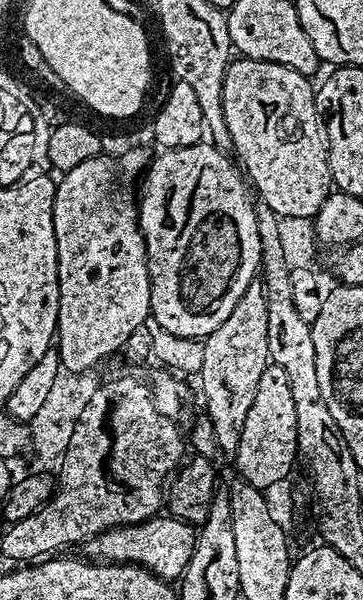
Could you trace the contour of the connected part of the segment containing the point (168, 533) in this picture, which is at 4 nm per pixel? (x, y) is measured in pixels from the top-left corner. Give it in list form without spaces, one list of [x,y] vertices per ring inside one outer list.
[[[158,515],[148,517],[138,525],[121,525],[118,529],[108,529],[99,535],[84,542],[84,556],[94,563],[112,563],[115,565],[139,565],[141,568],[153,573],[165,581],[173,583],[184,574],[187,563],[195,551],[197,543],[197,533],[194,526],[188,525],[185,521],[180,521],[178,517],[172,515]]]

